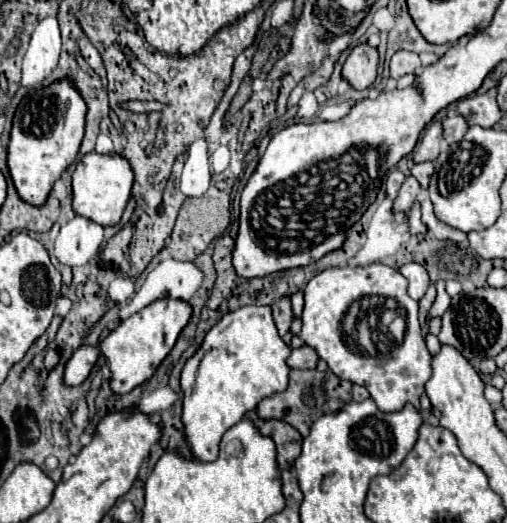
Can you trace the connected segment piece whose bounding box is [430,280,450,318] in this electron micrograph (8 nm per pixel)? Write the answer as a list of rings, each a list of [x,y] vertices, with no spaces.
[[[438,280],[436,288],[438,288],[438,296],[436,296],[436,300],[434,300],[432,308],[430,308],[430,318],[440,318],[450,306],[450,296],[444,290],[444,280]]]

